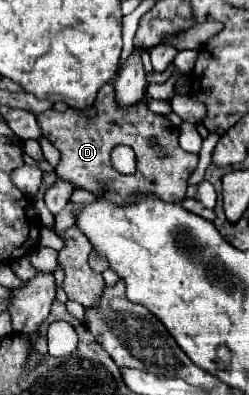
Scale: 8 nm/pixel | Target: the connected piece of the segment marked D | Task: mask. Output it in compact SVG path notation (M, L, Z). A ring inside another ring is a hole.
M107 83L95 101L95 117L87 117L77 109L57 113L53 109L39 113L37 121L45 139L49 139L61 153L61 161L55 173L67 181L73 181L79 189L87 189L97 197L107 197L111 203L127 205L135 195L155 195L167 203L179 203L185 199L187 179L197 167L197 155L179 147L177 139L169 139L169 121L163 115L155 115L147 109L149 97L129 109L115 105L113 85ZM117 145L129 145L135 151L135 173L123 175L111 165L111 149Z

